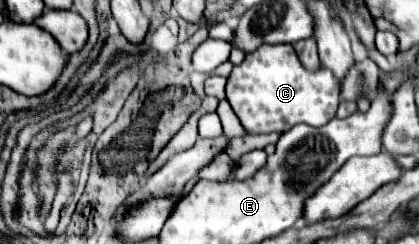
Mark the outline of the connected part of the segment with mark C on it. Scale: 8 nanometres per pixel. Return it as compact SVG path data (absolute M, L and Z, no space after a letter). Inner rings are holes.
M279 43L279 45L261 45L253 53L247 53L241 65L235 65L229 79L227 79L227 101L231 103L235 115L241 119L247 135L271 133L271 131L289 131L293 125L305 123L311 127L325 125L337 113L339 105L339 81L333 77L328 69L307 71L299 65L299 57L295 55L293 45Z

